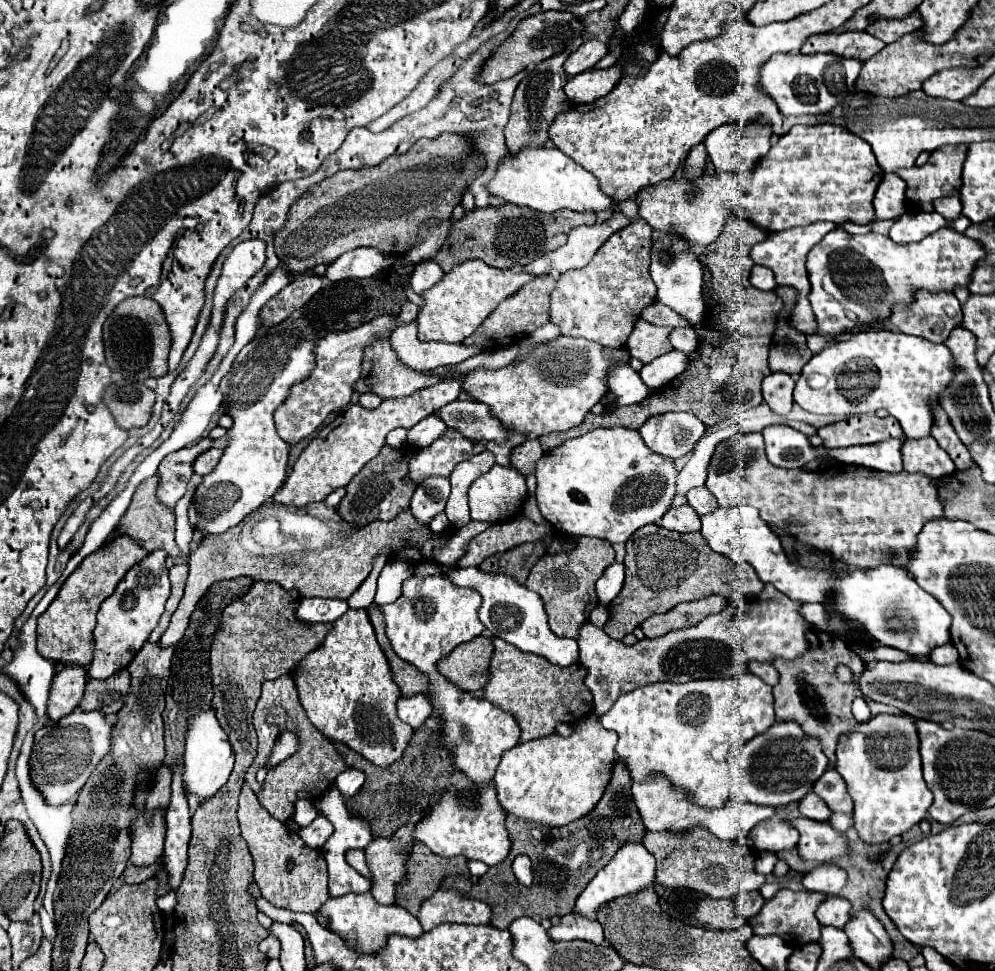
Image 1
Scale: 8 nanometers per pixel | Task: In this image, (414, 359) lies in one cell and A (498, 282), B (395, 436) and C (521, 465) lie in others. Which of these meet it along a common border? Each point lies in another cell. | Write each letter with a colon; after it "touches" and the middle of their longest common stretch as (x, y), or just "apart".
A: touches (433, 340)
B: apart
C: apart

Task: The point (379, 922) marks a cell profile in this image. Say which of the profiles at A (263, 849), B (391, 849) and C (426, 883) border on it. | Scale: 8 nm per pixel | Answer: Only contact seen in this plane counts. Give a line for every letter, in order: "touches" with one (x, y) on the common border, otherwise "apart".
A: touches (323, 904)
B: touches (380, 902)
C: touches (405, 909)

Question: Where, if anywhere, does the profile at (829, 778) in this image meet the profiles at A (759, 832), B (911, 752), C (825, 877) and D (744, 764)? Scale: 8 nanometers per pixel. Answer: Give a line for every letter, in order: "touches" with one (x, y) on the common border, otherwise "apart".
A: apart
B: touches (846, 788)
C: apart
D: touches (818, 778)

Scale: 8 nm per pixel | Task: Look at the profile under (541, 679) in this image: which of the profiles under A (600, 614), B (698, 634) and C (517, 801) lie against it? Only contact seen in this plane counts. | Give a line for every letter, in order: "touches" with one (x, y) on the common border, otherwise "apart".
A: apart
B: touches (587, 685)
C: touches (536, 738)

